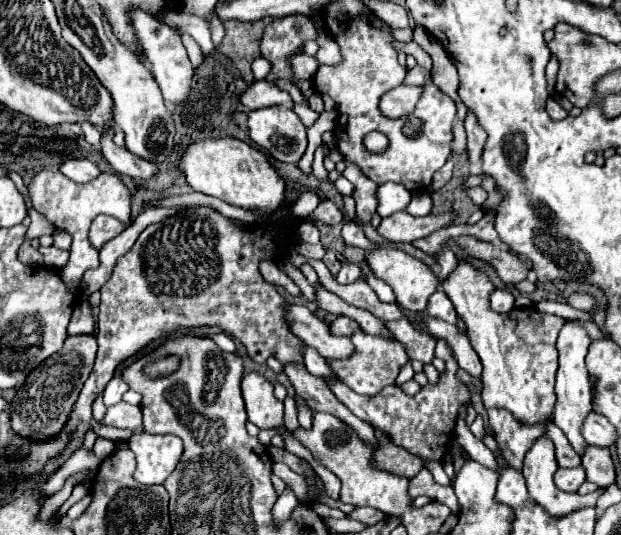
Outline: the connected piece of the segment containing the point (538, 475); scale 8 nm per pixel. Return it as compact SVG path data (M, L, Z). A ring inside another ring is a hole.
M546 436L538 438L538 440L534 442L534 446L528 450L526 458L524 458L524 470L522 470L522 474L524 474L526 480L528 494L534 498L534 502L536 502L538 506L542 506L544 512L552 514L552 518L564 518L564 516L568 516L568 514L572 514L572 512L576 512L576 510L582 510L582 508L588 508L588 506L596 506L598 494L602 494L602 490L596 490L587 495L567 493L558 490L554 480L552 480L556 468L558 468L558 462L556 462L556 458L554 458L554 444L552 444Z

